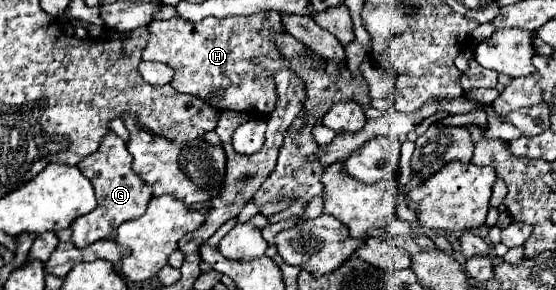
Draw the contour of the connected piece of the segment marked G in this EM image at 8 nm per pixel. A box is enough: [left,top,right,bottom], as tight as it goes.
[72,133,152,249]

